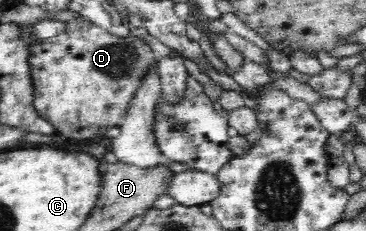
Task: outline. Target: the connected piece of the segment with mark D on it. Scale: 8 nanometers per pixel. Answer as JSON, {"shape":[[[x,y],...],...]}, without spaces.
{"shape":[[[84,17],[75,18],[66,24],[63,34],[40,39],[34,44],[34,54],[30,56],[29,64],[35,88],[34,107],[54,125],[58,134],[67,138],[87,140],[93,136],[103,137],[107,130],[122,123],[131,100],[141,87],[142,79],[150,70],[149,66],[158,65],[158,58],[155,58],[155,52],[143,38],[133,35],[119,38]]]}

